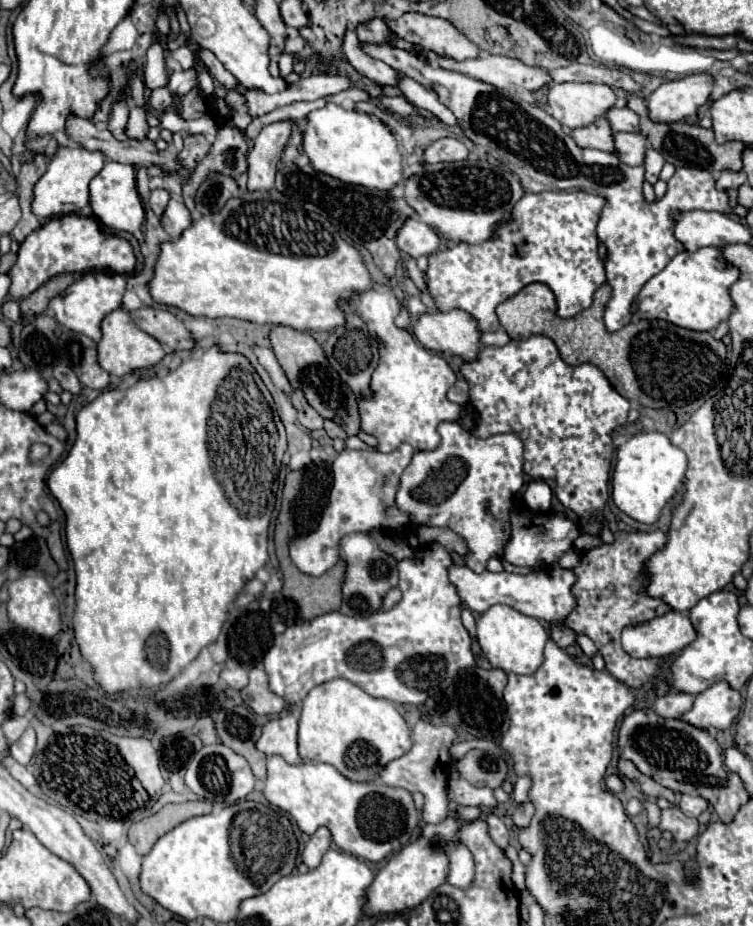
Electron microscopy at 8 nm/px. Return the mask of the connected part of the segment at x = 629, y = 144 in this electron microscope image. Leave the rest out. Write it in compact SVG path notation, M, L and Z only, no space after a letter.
M615 133L617 155L627 165L643 165L647 137L643 133Z

